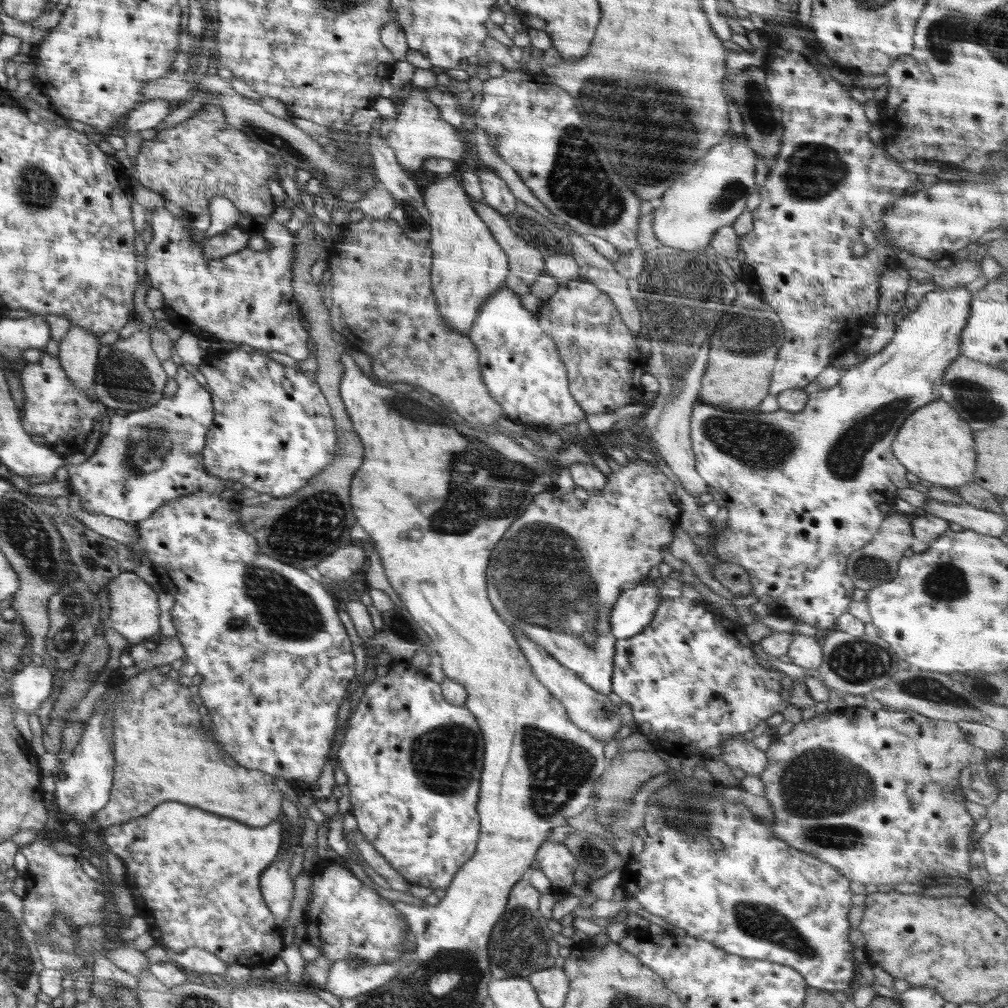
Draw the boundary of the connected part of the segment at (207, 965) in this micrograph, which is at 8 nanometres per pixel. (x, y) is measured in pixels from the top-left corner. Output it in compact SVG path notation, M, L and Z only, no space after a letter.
M162 946L170 962L190 972L212 972L212 974L224 974L229 964L214 957L206 950L192 947L184 952L175 952L166 946Z

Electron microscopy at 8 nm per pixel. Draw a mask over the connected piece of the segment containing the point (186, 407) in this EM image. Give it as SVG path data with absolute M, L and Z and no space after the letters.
M178 366L175 379L178 390L174 396L163 397L144 410L114 415L110 419L110 429L98 443L94 454L83 464L68 465L73 493L80 495L82 507L87 512L106 514L134 524L147 520L164 503L194 492L220 495L220 492L214 492L220 480L207 472L203 460L206 433L214 421L211 394L183 366Z

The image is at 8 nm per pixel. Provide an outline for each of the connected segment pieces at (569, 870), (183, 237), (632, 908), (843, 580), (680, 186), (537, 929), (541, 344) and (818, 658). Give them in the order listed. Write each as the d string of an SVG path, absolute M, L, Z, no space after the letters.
M546 840L536 851L536 861L540 864L539 869L546 875L552 885L551 894L568 893L568 888L574 886L574 872L579 870L574 855L564 843Z
M165 207L156 208L156 210L150 212L148 214L149 222L152 227L152 240L149 244L147 244L146 248L146 276L147 281L151 285L151 289L153 292L162 292L164 296L163 303L163 311L168 316L169 320L176 326L176 328L180 328L183 332L186 333L195 333L195 332L210 332L210 334L214 334L214 336L218 337L220 340L226 340L228 342L235 342L238 345L240 344L249 344L258 352L268 353L270 351L281 352L282 354L288 354L292 358L295 358L297 361L306 360L306 358L310 357L311 354L311 343L309 332L304 329L301 321L303 320L301 316L301 308L297 304L295 300L294 288L292 286L292 267L294 267L294 254L293 254L293 245L294 245L294 236L290 230L284 234L284 246L274 246L271 250L263 250L261 252L255 252L254 250L250 250L248 247L240 250L236 254L228 255L226 258L212 260L212 262L208 262L208 259L204 260L202 257L201 244L196 243L192 239L192 221L194 221L194 216L189 215L188 213L184 213L185 219L187 221L183 221L178 219L176 216L172 214L172 212L168 211Z
M629 898L627 900L602 900L596 899L593 903L590 903L590 907L582 907L580 905L576 906L571 912L574 917L580 917L584 919L590 919L595 917L598 922L604 923L607 919L610 919L617 915L621 910L626 910L627 912L635 913L643 918L648 919L651 924L658 924L662 928L668 928L670 926L667 922L660 918L660 916L654 916L650 914L648 910L638 904L637 900L634 898Z
M966 285L952 287L952 289L942 289L936 287L933 291L924 294L924 299L916 310L904 315L901 322L895 325L895 333L888 345L880 352L877 352L861 363L850 367L849 370L842 372L840 380L836 385L826 390L810 393L805 407L797 413L778 409L775 412L764 413L757 409L735 410L717 407L704 402L694 405L690 420L690 438L695 459L695 470L698 475L708 484L711 491L716 492L718 499L724 502L728 508L728 522L725 532L719 532L715 528L713 533L712 552L722 560L722 562L736 563L748 573L753 592L751 593L757 601L763 602L770 610L770 614L780 616L790 616L796 621L806 622L823 630L836 624L837 618L841 614L849 612L849 605L853 601L854 582L846 575L847 558L863 546L866 546L880 531L880 526L885 520L886 515L878 509L878 504L892 504L898 497L897 492L909 487L909 481L905 478L907 471L902 464L894 457L891 450L892 441L895 439L897 430L902 426L905 418L908 418L914 410L920 406L928 404L930 401L940 398L940 386L946 368L952 364L960 355L960 333L962 327L966 325L966 319L970 315L970 303L972 292L968 291Z
M730 138L710 148L688 174L672 183L661 196L660 205L654 209L652 230L660 245L696 251L710 245L716 230L732 226L747 208L748 196L757 191L754 180L756 160L756 152L748 146L747 138Z
M527 877L514 884L506 909L494 926L488 942L489 966L494 981L527 978L540 970L555 967L559 947L553 940L555 934L548 928L548 920L539 911L541 895Z
M506 286L498 289L478 309L478 315L468 335L480 356L480 374L484 386L488 388L490 396L500 404L507 418L526 427L533 425L552 432L562 431L564 426L577 425L580 420L586 420L586 413L570 394L566 365L558 355L556 343L539 326L538 316L522 306L522 296Z
M793 634L785 659L802 668L817 669L823 661L822 646L816 637Z

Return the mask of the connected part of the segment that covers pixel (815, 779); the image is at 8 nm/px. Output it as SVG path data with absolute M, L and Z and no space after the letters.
M846 707L841 710L834 710L831 712L826 712L822 715L818 715L812 717L812 719L802 720L800 723L796 723L794 726L794 730L790 732L790 734L786 734L786 736L775 736L773 741L771 742L770 747L765 752L768 759L768 766L766 766L766 770L762 772L762 774L758 774L760 780L764 782L766 785L766 790L764 790L764 797L770 801L770 805L772 805L772 809L774 809L774 822L772 822L769 826L774 829L774 833L778 835L778 838L790 843L792 847L796 847L798 850L806 851L810 853L810 855L814 855L814 857L818 857L818 859L822 859L822 861L836 867L842 875L846 876L849 881L858 882L860 884L893 884L897 885L900 883L910 882L910 884L918 884L918 886L922 886L923 888L936 886L939 882L944 884L968 884L968 880L970 881L970 853L972 851L972 843L971 838L974 836L974 830L976 821L974 818L968 813L966 810L966 797L962 792L962 787L960 787L960 770L964 768L964 766L968 766L968 764L978 764L978 762L986 763L989 758L988 752L984 749L978 748L972 744L969 744L966 741L965 735L960 730L960 727L955 722L950 722L946 720L938 720L935 718L927 718L923 714L917 713L910 709L910 711L898 711L898 709L880 709L876 712L871 712L866 709L866 707Z

